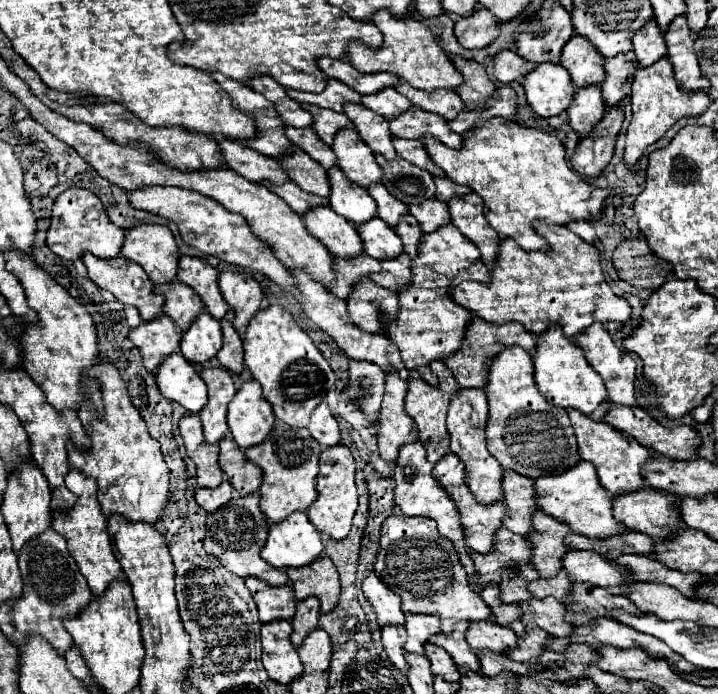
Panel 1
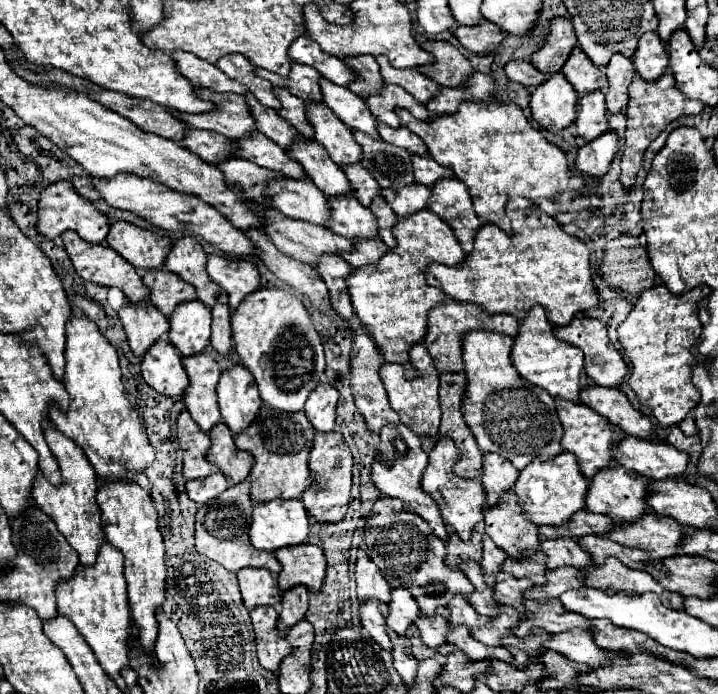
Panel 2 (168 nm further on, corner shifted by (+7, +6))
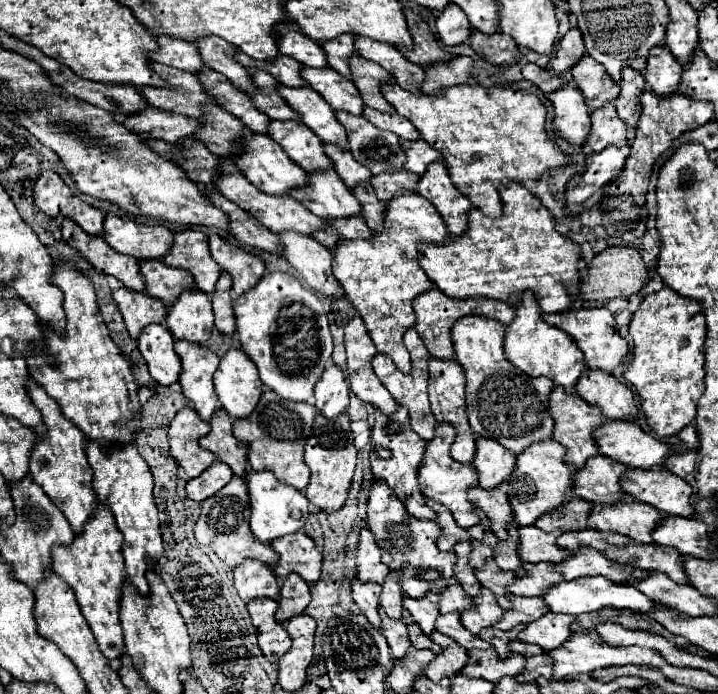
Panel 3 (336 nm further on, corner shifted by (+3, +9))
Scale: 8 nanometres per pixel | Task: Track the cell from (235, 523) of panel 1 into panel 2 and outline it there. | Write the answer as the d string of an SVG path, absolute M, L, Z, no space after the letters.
M239 482L231 488L227 488L217 500L209 500L209 504L203 504L197 510L195 516L195 550L221 566L225 566L229 572L239 572L245 566L253 568L267 568L269 572L281 572L281 564L273 556L273 552L261 552L255 550L249 542L249 524L251 524L251 512L253 502L249 498L249 482Z

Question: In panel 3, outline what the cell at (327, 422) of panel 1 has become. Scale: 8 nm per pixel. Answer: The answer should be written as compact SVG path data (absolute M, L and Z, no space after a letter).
M329 367L315 385L315 409L329 419L339 417L349 405L349 387L339 367Z

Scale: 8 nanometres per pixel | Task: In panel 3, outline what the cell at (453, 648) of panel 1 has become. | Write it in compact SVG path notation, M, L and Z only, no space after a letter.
M427 595L421 601L405 597L405 609L413 615L413 619L423 629L425 635L431 635L435 631L435 619L439 617L439 605L437 603L439 603L437 595Z

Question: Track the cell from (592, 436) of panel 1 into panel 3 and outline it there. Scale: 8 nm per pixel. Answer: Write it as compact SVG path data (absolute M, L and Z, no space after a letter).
M555 387L551 397L549 397L549 411L553 411L553 419L555 419L553 437L567 449L567 461L571 461L577 469L583 469L589 457L599 455L599 447L597 447L597 441L595 441L593 433L605 421L601 409L597 405L587 403L579 395L567 395L565 389Z

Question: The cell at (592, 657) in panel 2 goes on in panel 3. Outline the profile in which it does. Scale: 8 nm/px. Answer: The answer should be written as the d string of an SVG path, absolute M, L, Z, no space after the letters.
M547 613L545 617L529 623L527 629L519 635L519 639L527 643L535 643L545 651L553 651L571 637L571 623L573 617Z

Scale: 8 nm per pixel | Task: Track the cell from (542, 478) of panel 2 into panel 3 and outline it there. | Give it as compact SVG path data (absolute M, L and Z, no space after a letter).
M549 439L531 445L529 449L525 449L525 453L517 457L517 465L509 481L509 497L513 513L517 517L517 525L533 525L535 519L539 519L541 515L563 509L563 501L573 493L575 475L575 469L565 461L565 453L567 449L561 443Z

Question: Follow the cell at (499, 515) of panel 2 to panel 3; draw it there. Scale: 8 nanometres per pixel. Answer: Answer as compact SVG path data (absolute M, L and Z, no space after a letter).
M475 487L469 491L469 499L479 507L483 509L483 513L489 517L491 521L491 529L493 533L505 541L509 537L509 531L507 531L507 525L513 525L513 509L511 509L511 503L509 503L509 495L503 493L501 487L493 489L493 493L485 493L481 487Z

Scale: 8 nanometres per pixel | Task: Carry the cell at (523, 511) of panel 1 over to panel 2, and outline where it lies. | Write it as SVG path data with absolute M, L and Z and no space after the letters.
M485 454L483 456L483 488L487 494L487 504L497 504L497 498L501 492L507 492L513 488L515 480L519 476L519 470L509 464L503 456Z

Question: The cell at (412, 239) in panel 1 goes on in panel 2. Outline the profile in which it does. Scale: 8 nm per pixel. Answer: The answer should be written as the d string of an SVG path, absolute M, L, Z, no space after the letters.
M377 196L377 200L373 200L373 204L369 206L369 210L377 216L377 226L379 226L379 236L381 240L389 246L389 248L395 248L395 238L391 234L391 228L393 224L397 222L397 214L391 210L391 206L381 198Z

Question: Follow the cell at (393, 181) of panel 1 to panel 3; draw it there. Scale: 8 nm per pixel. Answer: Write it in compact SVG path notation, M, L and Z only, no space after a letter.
M337 113L339 123L347 129L349 135L349 151L361 165L369 167L373 175L385 171L401 171L405 169L407 155L403 153L397 135L391 131L381 131L365 117L357 117L351 113Z

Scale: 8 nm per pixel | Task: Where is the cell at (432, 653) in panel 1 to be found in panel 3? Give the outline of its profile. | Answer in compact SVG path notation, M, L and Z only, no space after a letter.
M407 621L407 627L409 627L409 637L411 637L415 649L431 649L431 651L437 653L437 655L443 651L439 645L435 645L435 643L421 631L421 627L419 627L415 621Z

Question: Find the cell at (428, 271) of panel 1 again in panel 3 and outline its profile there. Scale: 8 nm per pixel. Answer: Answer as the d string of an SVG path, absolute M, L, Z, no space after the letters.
M397 193L389 203L389 229L385 229L385 233L375 233L373 241L343 241L335 249L333 273L349 303L363 317L377 351L391 357L403 373L411 369L409 351L403 345L403 335L415 327L411 305L415 297L435 287L419 265L417 245L419 241L443 243L449 239L447 225L429 201L419 193Z

